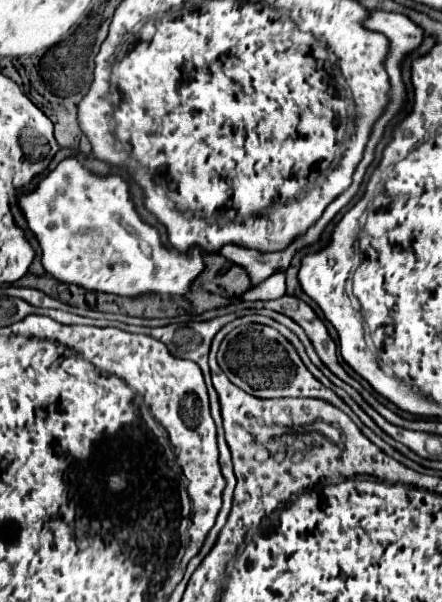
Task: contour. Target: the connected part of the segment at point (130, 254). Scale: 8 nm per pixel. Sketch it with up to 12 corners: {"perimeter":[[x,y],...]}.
{"perimeter":[[60,161],[20,207],[44,269],[124,297],[188,293],[120,175]]}

